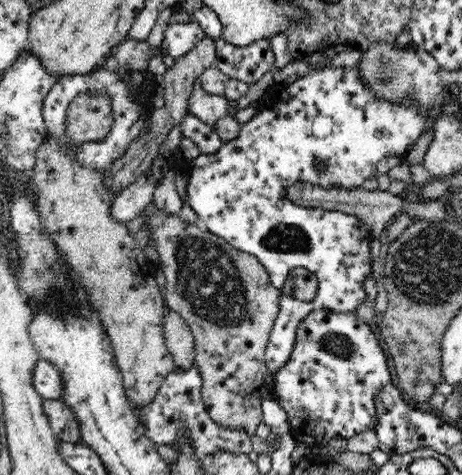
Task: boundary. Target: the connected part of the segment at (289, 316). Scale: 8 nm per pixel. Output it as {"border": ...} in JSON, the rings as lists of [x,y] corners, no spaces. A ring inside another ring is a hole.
{"border":[[[357,66],[324,67],[311,71],[287,86],[273,84],[264,96],[254,118],[241,122],[238,136],[225,142],[218,152],[210,155],[200,153],[191,162],[184,161],[176,154],[170,163],[175,173],[183,171],[189,176],[190,184],[183,199],[198,214],[199,223],[234,248],[258,257],[270,275],[272,286],[282,289],[288,272],[297,266],[317,276],[318,288],[313,300],[307,302],[283,294],[278,298],[280,310],[265,348],[267,368],[275,375],[278,369],[284,368],[291,355],[300,321],[309,312],[322,309],[336,313],[356,311],[367,297],[364,280],[372,275],[370,242],[374,236],[368,225],[352,213],[296,205],[286,197],[286,188],[296,180],[324,187],[338,184],[345,188],[360,188],[370,176],[378,178],[400,166],[406,160],[408,146],[429,131],[433,120],[444,109],[440,106],[436,110],[432,108],[421,112],[418,99],[409,96],[400,98],[398,102],[377,100],[359,77]]]}

